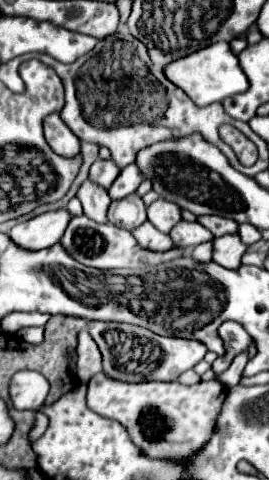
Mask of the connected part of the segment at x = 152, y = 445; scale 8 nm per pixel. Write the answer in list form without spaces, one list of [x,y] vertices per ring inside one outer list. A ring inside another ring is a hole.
[[[95,374],[87,384],[87,406],[111,420],[117,420],[129,432],[135,446],[147,456],[189,458],[211,436],[223,404],[223,384],[209,380],[193,386],[179,382],[117,382],[107,374]]]

